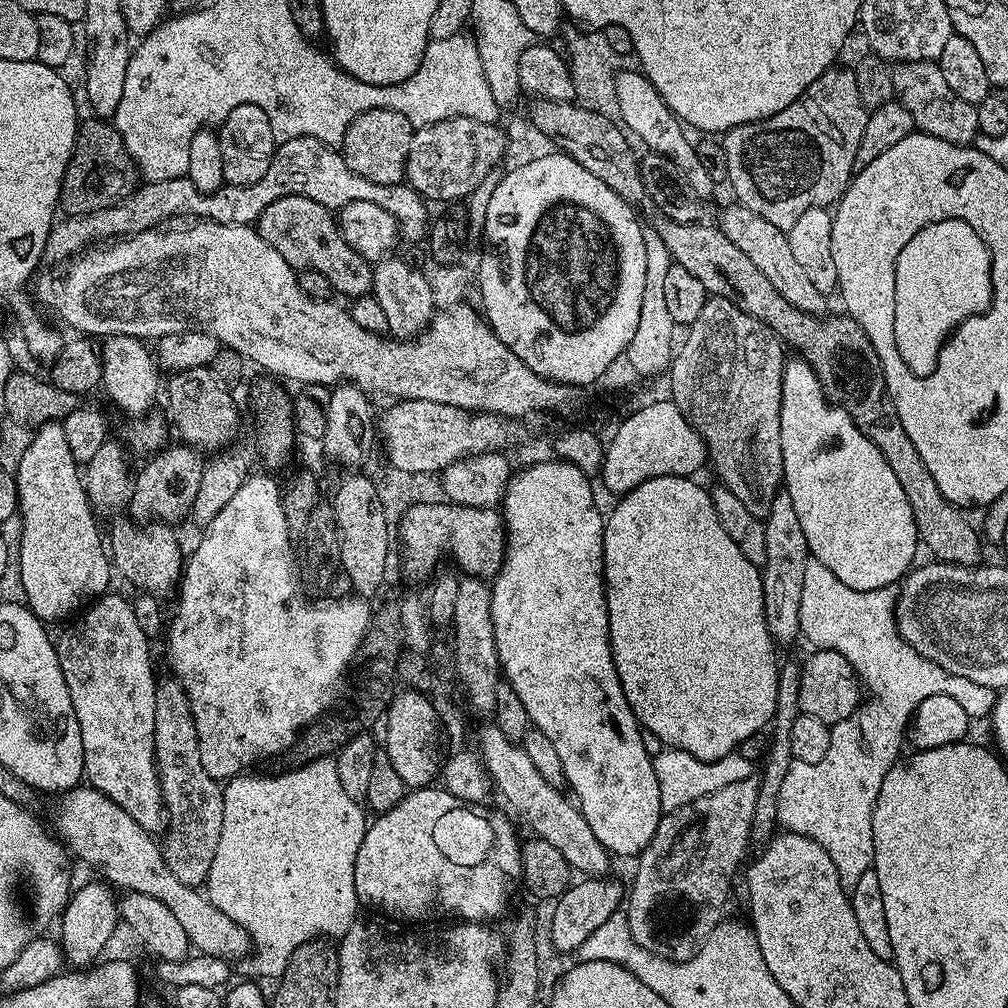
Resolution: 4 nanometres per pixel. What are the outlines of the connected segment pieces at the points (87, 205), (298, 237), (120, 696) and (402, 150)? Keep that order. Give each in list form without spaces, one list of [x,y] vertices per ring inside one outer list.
[[[104,118],[91,119],[85,124],[83,121],[76,129],[74,150],[62,178],[58,208],[64,216],[81,216],[94,210],[118,206],[136,192],[142,180],[136,170],[134,158],[130,158],[130,150],[126,150],[126,142],[122,142],[122,134],[116,129],[115,123]]]
[[[278,198],[278,202],[270,202],[270,206],[262,210],[254,227],[270,246],[274,246],[274,250],[278,250],[278,254],[282,254],[282,258],[286,258],[290,267],[322,274],[334,291],[350,291],[355,298],[367,297],[371,293],[373,265],[348,245],[340,232],[337,217],[326,206],[314,202],[314,198]]]
[[[105,594],[91,601],[79,613],[80,621],[55,641],[56,653],[82,730],[87,783],[122,806],[122,810],[126,810],[142,830],[160,834],[165,831],[166,817],[154,750],[154,698],[158,676],[152,673],[152,652],[148,649],[150,639],[138,626],[132,609],[133,601],[129,597],[112,595]]]
[[[370,110],[351,123],[343,136],[340,153],[347,166],[359,176],[376,184],[399,184],[406,176],[410,142],[415,132],[413,125],[404,114],[394,110]]]

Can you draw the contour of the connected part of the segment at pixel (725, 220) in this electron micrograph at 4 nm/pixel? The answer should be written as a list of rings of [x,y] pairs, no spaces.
[[[732,202],[732,205],[721,214],[718,227],[726,234],[726,238],[730,238],[730,242],[734,242],[734,246],[738,246],[738,250],[742,250],[742,254],[746,254],[746,258],[750,258],[750,262],[754,262],[754,266],[758,266],[758,270],[762,270],[762,274],[766,274],[766,278],[782,294],[782,298],[786,298],[798,310],[809,312],[811,316],[823,317],[829,311],[829,297],[819,292],[811,284],[810,278],[806,278],[802,266],[798,266],[793,252],[790,251],[785,229],[766,222],[766,218],[754,214],[754,210],[744,207],[739,202]]]

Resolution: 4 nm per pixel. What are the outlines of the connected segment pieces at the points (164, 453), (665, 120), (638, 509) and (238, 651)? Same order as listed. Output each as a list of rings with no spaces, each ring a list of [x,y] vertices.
[[[184,442],[177,443],[155,453],[149,459],[152,461],[148,469],[135,477],[130,511],[137,516],[133,516],[137,521],[144,522],[147,516],[156,516],[152,518],[160,522],[173,522],[193,511],[206,460],[195,448]]]
[[[634,70],[633,72],[621,71],[615,82],[615,96],[619,119],[627,131],[634,138],[636,136],[644,142],[651,153],[663,155],[674,162],[698,201],[705,202],[710,199],[714,194],[716,181],[710,178],[706,166],[698,160],[695,145],[692,142],[688,143],[683,123],[666,106],[653,84],[648,81],[647,76]]]
[[[687,476],[652,478],[617,499],[620,501],[612,513],[607,513],[604,525],[604,586],[608,593],[612,657],[622,682],[622,690],[626,694],[626,702],[630,702],[641,729],[649,737],[657,736],[661,745],[686,750],[686,754],[694,754],[694,758],[699,760],[720,760],[724,756],[733,755],[743,740],[769,727],[776,714],[780,664],[776,660],[777,645],[774,637],[768,633],[768,623],[764,617],[764,577],[761,569],[752,564],[734,544],[734,539],[727,534],[714,510],[709,489],[696,482]]]
[[[255,474],[249,475],[247,479],[241,482],[238,492],[234,494],[234,498],[230,499],[230,502],[226,503],[226,506],[222,507],[222,510],[218,512],[217,516],[210,521],[203,529],[204,537],[196,544],[196,549],[193,550],[192,556],[187,557],[185,569],[182,573],[182,581],[178,590],[178,597],[180,601],[176,604],[176,613],[173,614],[172,620],[170,616],[170,627],[167,629],[166,637],[168,636],[168,656],[172,659],[172,668],[174,671],[175,679],[179,680],[180,685],[186,690],[188,695],[188,701],[192,707],[192,717],[196,723],[196,733],[198,734],[198,742],[200,743],[200,757],[202,758],[202,766],[206,766],[206,774],[210,774],[218,782],[227,782],[232,779],[233,776],[241,775],[245,770],[251,766],[255,760],[264,760],[267,756],[276,756],[279,752],[287,753],[293,741],[293,735],[295,735],[296,728],[300,727],[300,724],[304,724],[305,718],[315,716],[317,719],[321,719],[333,707],[334,701],[337,699],[337,695],[334,692],[336,689],[337,677],[340,677],[342,671],[344,671],[344,664],[347,663],[348,656],[353,656],[353,653],[359,650],[356,645],[357,640],[360,638],[360,634],[364,629],[364,621],[369,620],[372,616],[364,607],[362,598],[345,596],[343,600],[340,600],[338,604],[327,603],[321,605],[315,598],[309,598],[305,596],[303,589],[300,586],[300,575],[297,572],[295,550],[291,548],[290,536],[287,534],[287,522],[286,514],[283,510],[282,488],[281,485],[276,485],[274,481],[268,476],[255,476]]]

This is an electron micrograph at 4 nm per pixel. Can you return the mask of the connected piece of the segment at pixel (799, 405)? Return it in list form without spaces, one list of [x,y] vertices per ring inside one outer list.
[[[788,358],[784,361],[782,390],[782,466],[784,467],[784,483],[782,488],[783,491],[788,493],[790,502],[794,502],[794,514],[798,514],[798,522],[802,522],[802,534],[806,534],[811,559],[822,562],[822,566],[826,566],[826,570],[830,570],[830,574],[834,574],[834,578],[838,578],[838,582],[842,582],[859,592],[891,588],[907,577],[914,564],[912,559],[916,556],[916,544],[918,548],[916,515],[912,513],[912,507],[906,498],[906,490],[902,490],[902,482],[898,482],[897,469],[892,468],[891,462],[884,457],[884,452],[880,449],[883,447],[877,441],[866,438],[866,434],[862,434],[860,427],[850,418],[850,414],[846,414],[844,408],[837,408],[835,404],[829,401],[818,374],[808,365],[808,361],[803,358],[795,359]]]

